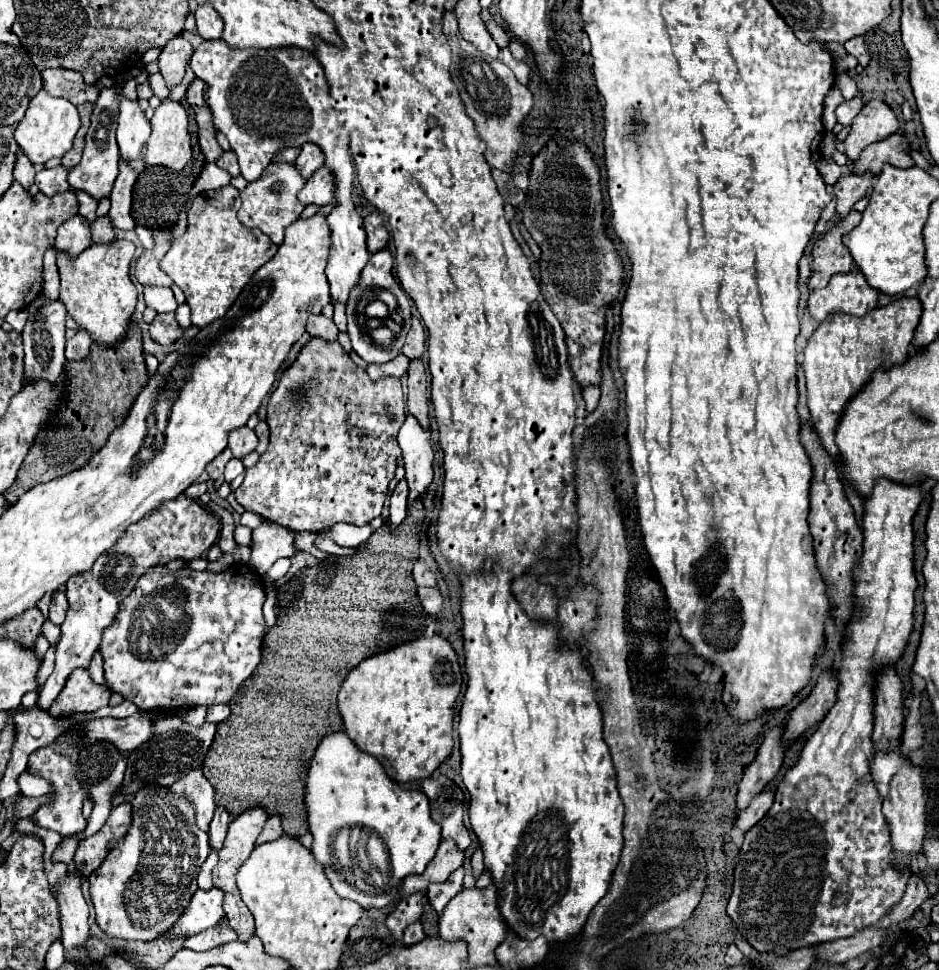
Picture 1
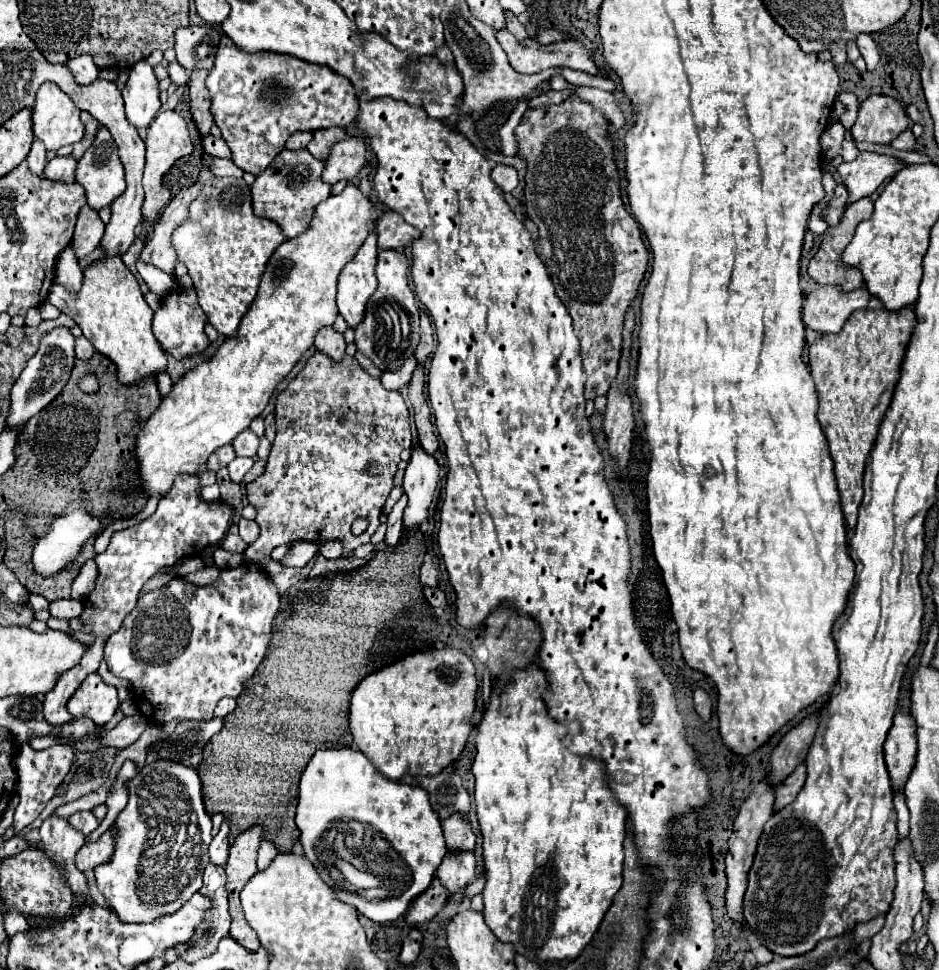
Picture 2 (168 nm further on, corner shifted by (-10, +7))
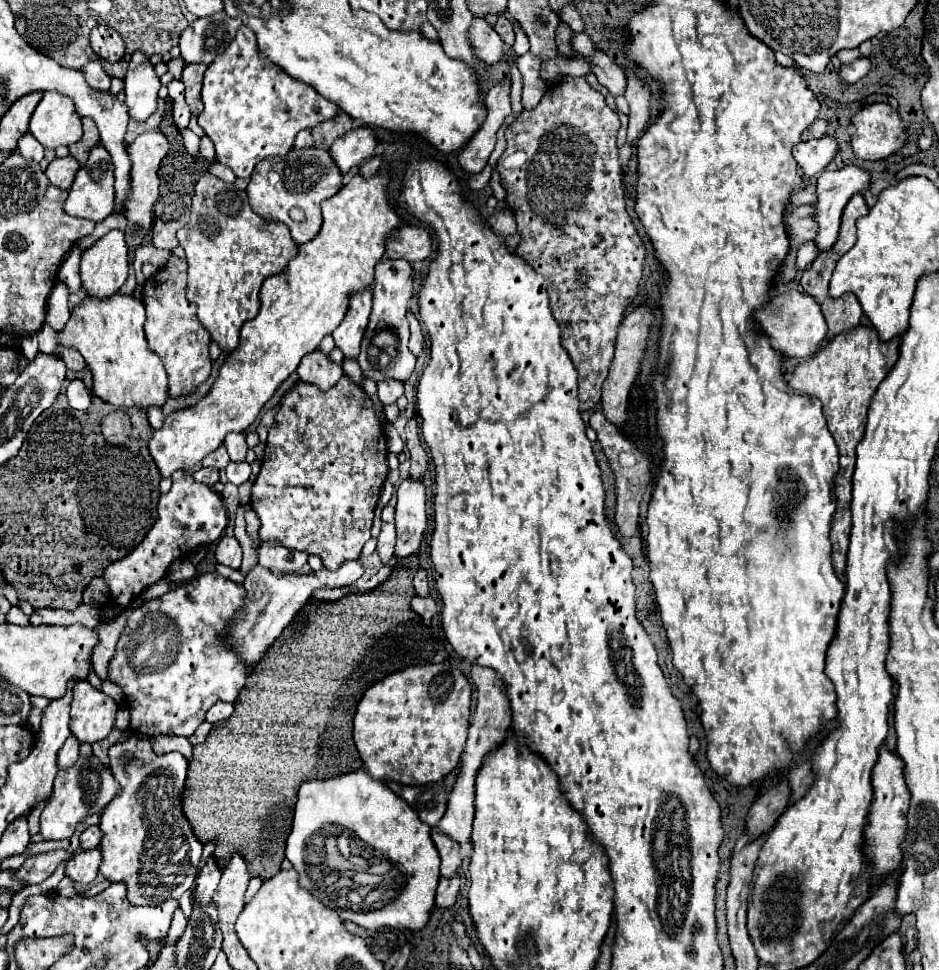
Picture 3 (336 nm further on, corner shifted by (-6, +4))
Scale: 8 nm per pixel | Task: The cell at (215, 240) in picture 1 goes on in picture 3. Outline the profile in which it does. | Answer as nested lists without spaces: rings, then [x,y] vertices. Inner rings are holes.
[[[204,173],[194,187],[190,221],[178,231],[180,247],[186,251],[188,261],[188,301],[198,305],[198,317],[202,325],[210,331],[212,339],[220,345],[224,353],[230,353],[238,347],[238,335],[244,321],[254,319],[260,309],[258,293],[266,277],[284,269],[284,265],[296,255],[298,245],[288,233],[288,227],[282,223],[262,221],[248,205],[246,191],[238,189],[234,183],[226,183],[210,173]]]

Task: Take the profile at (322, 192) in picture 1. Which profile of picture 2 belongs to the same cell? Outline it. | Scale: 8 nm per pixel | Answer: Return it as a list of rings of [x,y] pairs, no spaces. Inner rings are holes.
[[[352,136],[334,144],[322,180],[328,184],[336,184],[340,180],[352,180],[360,168],[366,164],[366,140],[360,136]]]

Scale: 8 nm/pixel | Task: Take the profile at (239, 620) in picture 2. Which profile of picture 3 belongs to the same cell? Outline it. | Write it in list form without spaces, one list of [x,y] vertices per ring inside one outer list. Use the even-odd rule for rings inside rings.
[[[204,573],[192,581],[178,585],[158,599],[150,599],[138,607],[118,639],[116,655],[110,659],[108,679],[122,687],[128,709],[130,709],[130,729],[144,737],[156,735],[182,735],[190,737],[204,721],[206,711],[218,701],[236,701],[240,689],[250,675],[250,665],[242,659],[240,651],[230,645],[224,635],[230,619],[242,609],[246,589],[222,575]]]

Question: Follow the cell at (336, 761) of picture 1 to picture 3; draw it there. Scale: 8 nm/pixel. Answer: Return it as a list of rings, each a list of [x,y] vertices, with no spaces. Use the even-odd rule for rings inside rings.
[[[364,769],[328,779],[304,781],[298,789],[294,823],[286,841],[286,859],[300,873],[300,885],[310,893],[318,891],[318,887],[314,887],[314,879],[306,877],[306,839],[310,839],[310,835],[318,835],[318,831],[322,831],[326,825],[340,825],[342,829],[352,831],[368,847],[378,851],[382,859],[390,859],[390,863],[384,863],[382,869],[392,875],[392,879],[382,883],[388,889],[386,905],[372,909],[372,899],[368,899],[364,905],[366,909],[362,911],[334,907],[340,919],[358,923],[364,929],[378,929],[384,925],[412,931],[422,929],[428,923],[430,909],[434,907],[434,893],[440,879],[440,855],[432,841],[432,829],[426,827],[418,815],[414,815],[414,809],[406,801],[398,799],[398,795],[390,791],[382,781],[372,779]]]

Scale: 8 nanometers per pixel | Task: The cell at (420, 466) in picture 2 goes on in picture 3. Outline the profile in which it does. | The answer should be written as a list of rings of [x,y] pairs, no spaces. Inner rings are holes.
[[[402,479],[396,505],[396,555],[408,557],[420,547],[428,515],[426,515],[426,485],[422,479]]]

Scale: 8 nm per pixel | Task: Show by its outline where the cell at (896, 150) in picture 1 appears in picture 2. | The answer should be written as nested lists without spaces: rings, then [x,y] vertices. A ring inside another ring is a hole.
[[[862,152],[854,162],[840,162],[836,166],[836,174],[848,190],[846,206],[876,192],[882,182],[890,180],[894,172],[902,168],[904,164],[896,158],[876,152]]]

